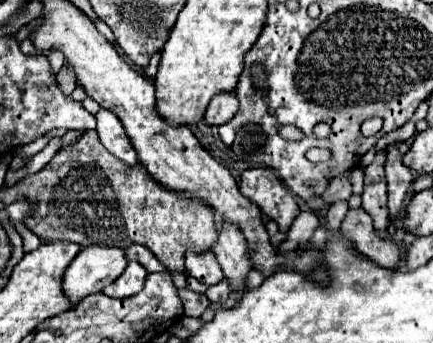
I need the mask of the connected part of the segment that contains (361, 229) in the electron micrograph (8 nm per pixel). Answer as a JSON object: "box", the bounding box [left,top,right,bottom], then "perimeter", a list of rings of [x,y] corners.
{"box":[340,207,400,269],"perimeter":[[[360,207],[360,209],[350,209],[340,225],[340,233],[354,243],[354,249],[368,257],[370,261],[378,263],[380,267],[394,269],[398,263],[400,247],[394,241],[384,241],[374,233],[372,219],[370,215]]]}

